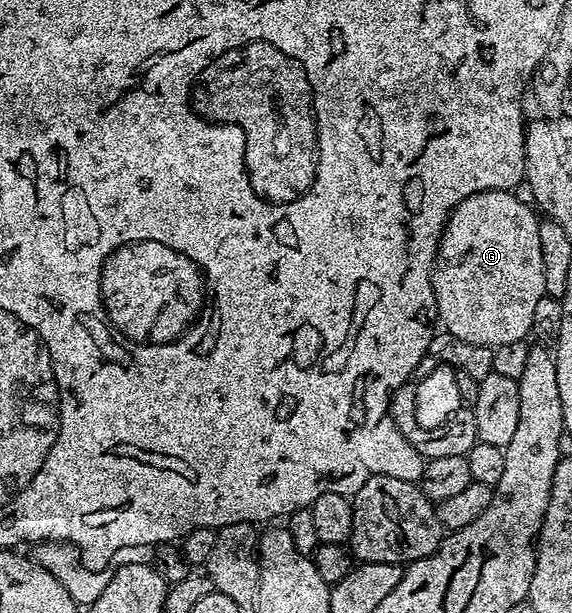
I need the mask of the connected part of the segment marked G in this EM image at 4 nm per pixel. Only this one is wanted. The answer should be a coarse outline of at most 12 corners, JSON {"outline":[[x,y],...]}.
{"outline":[[510,190],[453,208],[431,283],[442,329],[532,333],[540,215]]}

